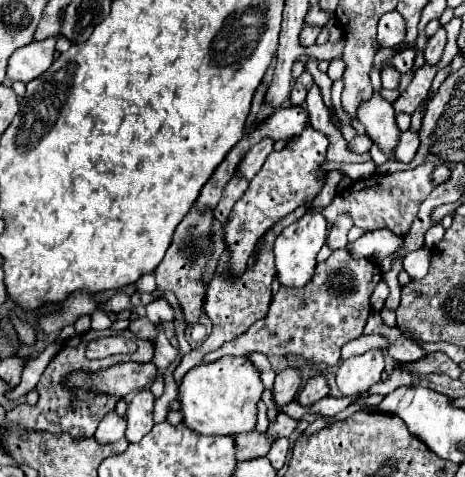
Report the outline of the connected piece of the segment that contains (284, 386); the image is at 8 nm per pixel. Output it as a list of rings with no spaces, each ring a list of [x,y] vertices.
[[[288,367],[282,373],[278,373],[276,375],[276,383],[274,383],[276,407],[282,407],[282,405],[294,401],[294,395],[300,389],[300,383],[302,383],[300,371],[294,369],[294,367]]]

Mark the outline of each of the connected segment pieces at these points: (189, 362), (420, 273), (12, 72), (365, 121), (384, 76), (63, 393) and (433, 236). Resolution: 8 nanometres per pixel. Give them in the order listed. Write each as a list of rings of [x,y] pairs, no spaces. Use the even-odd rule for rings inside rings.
[[[312,203],[300,205],[300,207],[294,209],[290,215],[282,217],[282,219],[266,233],[266,237],[262,239],[260,255],[258,255],[258,259],[256,259],[254,269],[252,269],[252,271],[246,271],[242,277],[238,277],[238,279],[234,279],[234,281],[228,279],[226,273],[224,273],[224,267],[226,267],[226,263],[228,263],[228,253],[224,253],[224,255],[220,257],[218,267],[216,267],[216,273],[214,273],[214,279],[212,279],[212,283],[210,283],[210,287],[208,287],[208,297],[206,297],[206,305],[204,305],[204,307],[206,307],[206,313],[208,313],[208,317],[210,317],[210,321],[212,321],[212,333],[202,341],[202,345],[194,347],[190,353],[186,353],[186,355],[182,357],[182,363],[180,363],[178,369],[174,371],[176,383],[178,383],[192,367],[196,367],[196,365],[204,359],[206,353],[216,351],[216,349],[222,347],[226,341],[232,341],[232,339],[236,339],[238,335],[242,335],[254,321],[266,317],[268,305],[270,305],[270,299],[272,299],[270,285],[272,285],[274,275],[276,275],[274,257],[272,257],[274,239],[276,239],[278,231],[284,231],[288,225],[292,225],[292,221],[298,221],[310,207],[312,207]]]
[[[422,247],[412,251],[410,255],[404,257],[402,261],[402,269],[410,275],[410,279],[422,279],[428,273],[428,265],[430,265],[430,249]]]
[[[48,37],[44,41],[32,41],[18,51],[12,53],[6,69],[6,77],[10,81],[32,81],[40,77],[54,61],[54,45],[56,37]]]
[[[374,93],[370,101],[360,105],[358,121],[366,127],[368,137],[380,147],[380,151],[386,153],[390,161],[394,161],[392,151],[394,151],[394,147],[398,143],[400,129],[398,129],[398,125],[394,121],[392,103],[384,101],[378,93]]]
[[[384,67],[380,72],[382,87],[384,89],[394,90],[398,87],[398,81],[400,81],[400,73],[390,69],[390,67]]]
[[[88,331],[84,335],[76,335],[76,337],[72,337],[64,343],[62,351],[50,361],[50,365],[42,373],[40,383],[36,385],[36,389],[40,391],[40,401],[36,403],[36,407],[24,407],[24,405],[14,407],[12,411],[8,411],[8,425],[18,425],[20,429],[26,429],[26,431],[48,431],[48,433],[56,433],[56,435],[68,433],[74,439],[88,439],[96,433],[98,423],[116,407],[120,397],[96,393],[96,391],[86,391],[86,389],[76,389],[76,387],[68,389],[68,387],[64,387],[64,375],[74,373],[74,371],[96,373],[96,371],[106,369],[114,363],[147,363],[152,361],[154,346],[146,339],[132,335],[132,339],[138,345],[136,353],[132,353],[132,355],[112,355],[112,357],[106,357],[106,359],[100,359],[100,361],[90,361],[90,359],[86,359],[84,351],[86,351],[86,343],[92,341],[94,337],[98,337],[98,331]]]
[[[437,224],[432,226],[425,233],[424,236],[424,245],[426,245],[430,249],[434,249],[435,246],[443,239],[445,233],[445,229],[441,224]]]

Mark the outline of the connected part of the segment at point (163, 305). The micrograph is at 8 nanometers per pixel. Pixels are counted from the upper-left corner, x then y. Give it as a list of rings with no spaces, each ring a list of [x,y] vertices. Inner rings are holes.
[[[156,299],[154,303],[146,305],[146,313],[148,313],[148,319],[152,323],[166,323],[166,321],[172,321],[174,319],[174,311],[172,307],[168,305],[166,299]]]

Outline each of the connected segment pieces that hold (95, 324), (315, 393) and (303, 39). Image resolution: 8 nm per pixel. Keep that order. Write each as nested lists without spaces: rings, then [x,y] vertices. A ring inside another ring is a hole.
[[[95,310],[91,315],[91,328],[105,330],[110,328],[112,321],[103,310]]]
[[[316,375],[316,377],[310,377],[308,383],[304,385],[298,403],[300,403],[302,407],[308,407],[308,405],[314,405],[316,401],[328,397],[328,393],[330,393],[330,387],[328,387],[326,377],[324,377],[324,375]]]
[[[304,27],[300,33],[300,45],[304,45],[304,47],[314,45],[318,33],[320,33],[320,27]]]

